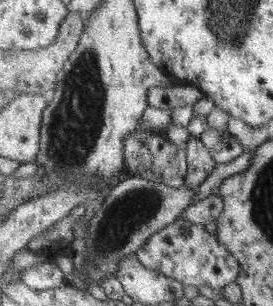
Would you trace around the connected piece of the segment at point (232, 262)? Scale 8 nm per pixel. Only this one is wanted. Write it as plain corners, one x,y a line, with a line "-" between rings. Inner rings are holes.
176,220
172,225
162,229
150,238
148,244
142,246
136,254
145,267
157,270
168,278
182,282
184,286
207,286
221,290
230,282
235,282
241,271
241,264
224,246
216,233
210,234
206,226
192,224
188,220

